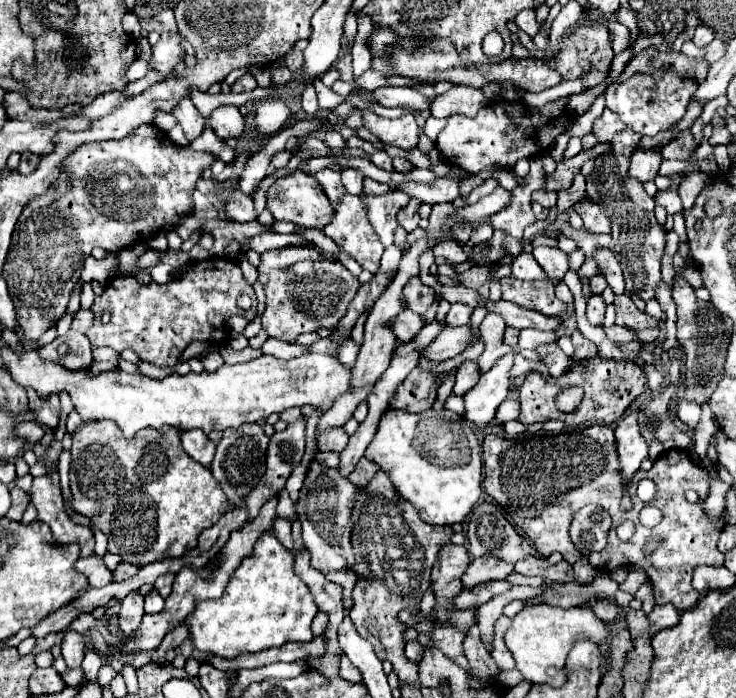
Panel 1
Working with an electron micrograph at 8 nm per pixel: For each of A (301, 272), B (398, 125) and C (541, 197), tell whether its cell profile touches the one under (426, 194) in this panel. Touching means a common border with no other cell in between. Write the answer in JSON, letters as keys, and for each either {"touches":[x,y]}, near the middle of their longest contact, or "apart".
{"A":"apart","B":"apart","C":"apart"}

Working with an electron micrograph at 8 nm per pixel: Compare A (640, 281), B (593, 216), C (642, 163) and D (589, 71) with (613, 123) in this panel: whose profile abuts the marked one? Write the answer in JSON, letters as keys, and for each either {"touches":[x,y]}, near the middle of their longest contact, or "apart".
{"A":{"touches":[616,133]},"B":"apart","C":"apart","D":"apart"}

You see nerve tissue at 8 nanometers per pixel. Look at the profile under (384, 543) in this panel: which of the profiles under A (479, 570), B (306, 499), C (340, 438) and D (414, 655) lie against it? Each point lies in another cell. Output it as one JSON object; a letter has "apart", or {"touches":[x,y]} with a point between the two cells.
{"A":"apart","B":{"touches":[352,529]},"C":"apart","D":{"touches":[407,657]}}

